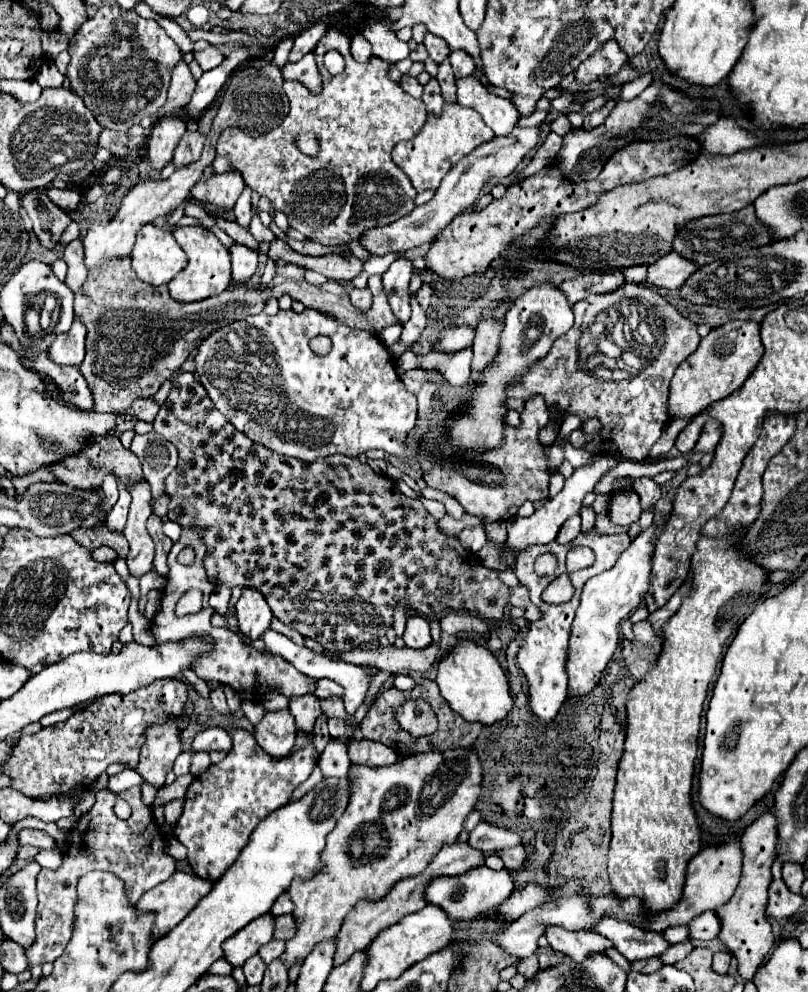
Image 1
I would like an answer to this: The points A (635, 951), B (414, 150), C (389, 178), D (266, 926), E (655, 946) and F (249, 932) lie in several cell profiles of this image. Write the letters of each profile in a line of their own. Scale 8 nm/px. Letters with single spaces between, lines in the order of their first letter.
A E
B
C
D F

